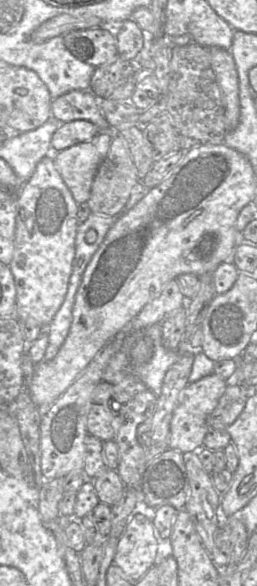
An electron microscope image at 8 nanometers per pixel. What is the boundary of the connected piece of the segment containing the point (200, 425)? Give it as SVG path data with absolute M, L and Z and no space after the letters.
M216 374L205 376L189 383L179 394L177 406L174 409L169 434L169 448L182 453L197 452L203 446L206 436L207 417L218 405L228 382Z

